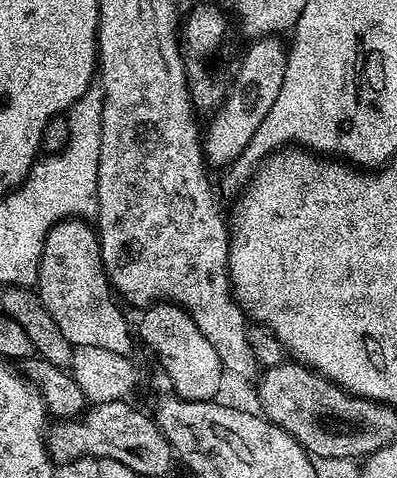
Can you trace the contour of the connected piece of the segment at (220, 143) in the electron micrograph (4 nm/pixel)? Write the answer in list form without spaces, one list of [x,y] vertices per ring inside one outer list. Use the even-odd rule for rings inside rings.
[[[279,36],[257,37],[251,42],[248,54],[236,73],[236,82],[231,82],[220,110],[212,117],[208,129],[202,133],[204,160],[209,166],[227,167],[246,151],[250,139],[254,139],[254,131],[258,131],[262,119],[270,115],[270,107],[274,107],[274,99],[278,99],[278,91],[282,91],[282,79],[286,79],[286,63],[288,50]]]

